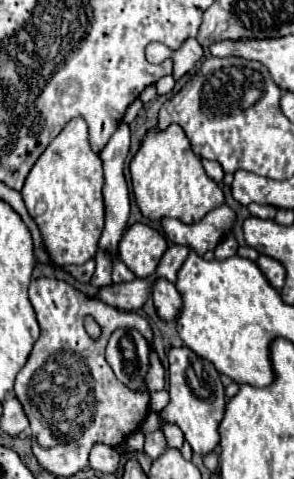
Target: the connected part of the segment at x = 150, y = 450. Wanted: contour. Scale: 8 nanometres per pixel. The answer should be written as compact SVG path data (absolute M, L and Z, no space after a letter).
M155 430L155 432L149 432L145 434L145 454L151 456L153 460L159 458L163 452L167 450L167 440L163 436L161 430Z

